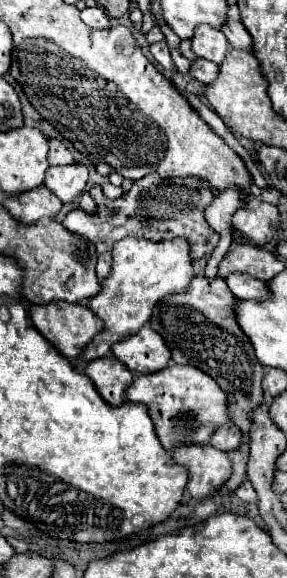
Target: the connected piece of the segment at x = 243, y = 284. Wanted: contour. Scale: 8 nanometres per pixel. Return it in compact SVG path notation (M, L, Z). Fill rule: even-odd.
M231 273L225 277L229 291L237 297L237 299L263 299L267 297L267 285L261 279L255 279L251 275L245 273Z

